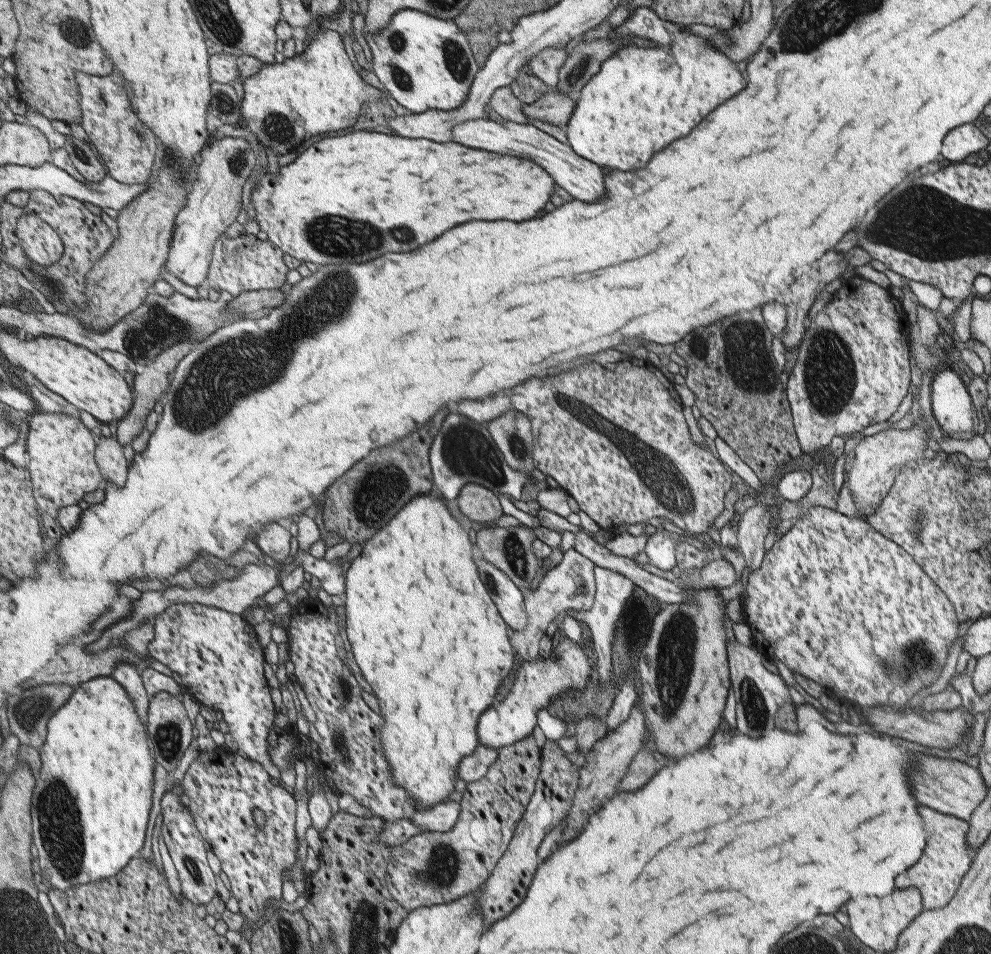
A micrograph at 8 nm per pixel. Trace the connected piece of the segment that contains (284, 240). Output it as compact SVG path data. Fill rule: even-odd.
M354 132L348 136L323 139L318 142L318 146L314 144L310 150L306 150L294 164L284 166L281 170L278 174L266 174L251 192L257 220L274 244L286 253L304 262L314 262L318 266L336 264L336 256L320 250L310 236L310 226L326 216L344 216L354 220L362 218L368 224L374 224L378 232L382 232L382 244L378 246L378 250L368 252L368 258L372 260L386 252L416 250L418 246L432 242L446 230L468 220L522 222L536 218L554 190L553 177L527 158L500 156L494 152L466 148L456 142L438 144L424 138L400 138L389 132Z

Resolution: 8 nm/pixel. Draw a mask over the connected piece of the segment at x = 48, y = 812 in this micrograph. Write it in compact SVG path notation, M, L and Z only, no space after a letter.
M113 676L100 677L90 682L81 683L80 688L76 688L74 698L62 707L56 716L52 717L49 724L48 742L41 749L42 758L44 758L44 770L42 776L37 779L38 792L34 795L34 838L35 845L39 850L37 858L40 871L44 872L55 888L67 891L69 888L95 883L102 879L109 879L124 871L124 868L138 858L138 854L146 846L148 838L148 828L150 828L150 814L154 808L154 786L156 786L156 755L153 752L152 740L149 733L148 724L138 712L138 707L132 698L128 689Z

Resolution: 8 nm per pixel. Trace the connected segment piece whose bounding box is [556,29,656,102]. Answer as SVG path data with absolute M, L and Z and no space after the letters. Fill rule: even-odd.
M614 29L609 32L606 39L592 42L582 40L558 71L557 91L577 102L584 86L599 73L601 64L623 46L632 46L632 44L643 49L656 46L652 41L640 37L618 39Z

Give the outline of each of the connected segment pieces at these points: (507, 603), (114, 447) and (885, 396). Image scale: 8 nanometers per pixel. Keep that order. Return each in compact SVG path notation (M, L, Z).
M476 560L476 564L478 564L480 578L486 584L506 624L514 630L524 630L527 612L522 590L496 565L484 562L484 560Z
M102 436L98 445L97 461L105 476L105 481L110 481L120 488L128 484L130 462L126 458L124 445L118 438Z
M861 276L844 284L830 303L816 314L805 331L800 352L786 394L793 414L793 423L802 452L814 454L832 442L834 436L849 437L862 432L866 426L890 420L898 410L900 402L910 390L910 364L908 364L908 336L906 336L906 314L900 298L894 298L888 290L872 284Z

